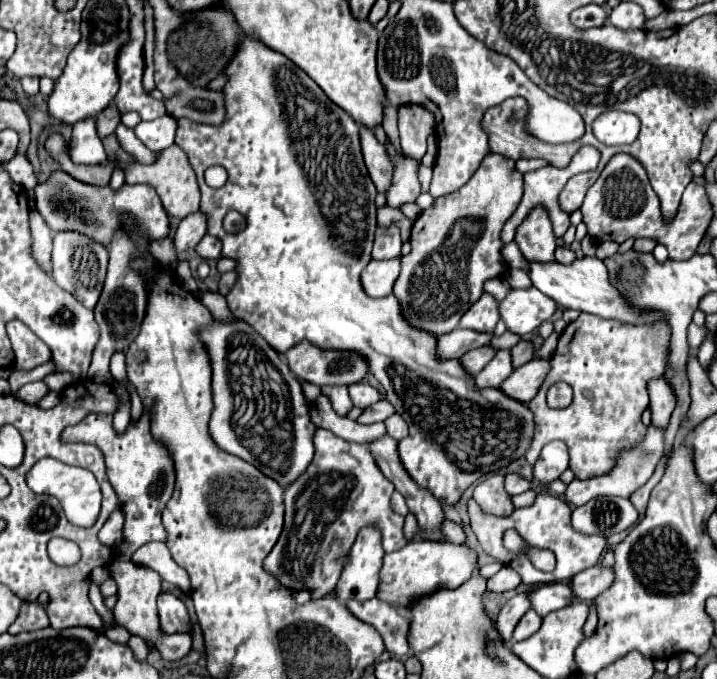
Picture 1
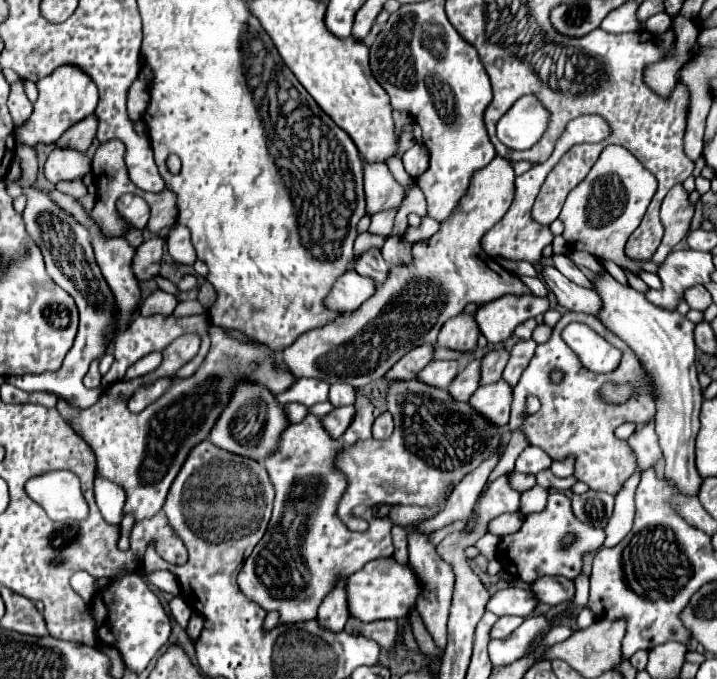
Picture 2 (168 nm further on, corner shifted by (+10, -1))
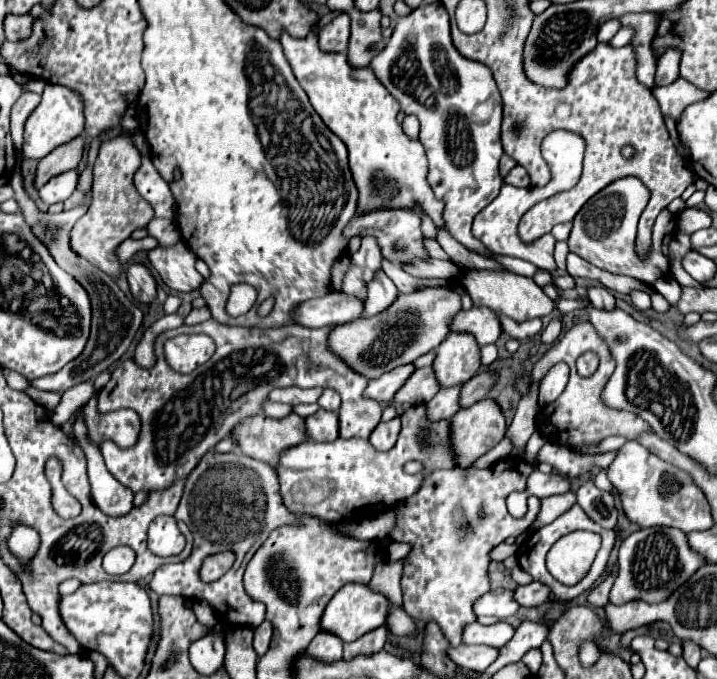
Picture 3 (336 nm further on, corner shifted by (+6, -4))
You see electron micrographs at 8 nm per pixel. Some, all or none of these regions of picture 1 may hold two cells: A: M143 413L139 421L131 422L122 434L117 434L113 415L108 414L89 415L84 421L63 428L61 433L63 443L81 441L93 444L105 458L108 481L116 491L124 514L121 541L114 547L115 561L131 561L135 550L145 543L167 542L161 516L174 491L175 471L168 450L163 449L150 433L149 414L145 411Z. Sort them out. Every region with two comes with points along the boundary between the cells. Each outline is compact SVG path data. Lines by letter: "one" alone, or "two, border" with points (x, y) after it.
A: one

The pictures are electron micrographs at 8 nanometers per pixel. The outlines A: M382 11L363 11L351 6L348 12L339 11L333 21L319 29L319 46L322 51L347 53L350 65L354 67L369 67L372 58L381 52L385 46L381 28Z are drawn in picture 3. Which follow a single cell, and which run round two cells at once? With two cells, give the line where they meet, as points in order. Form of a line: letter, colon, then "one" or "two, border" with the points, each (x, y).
A: two, border (348, 12), (350, 32), (347, 52)

